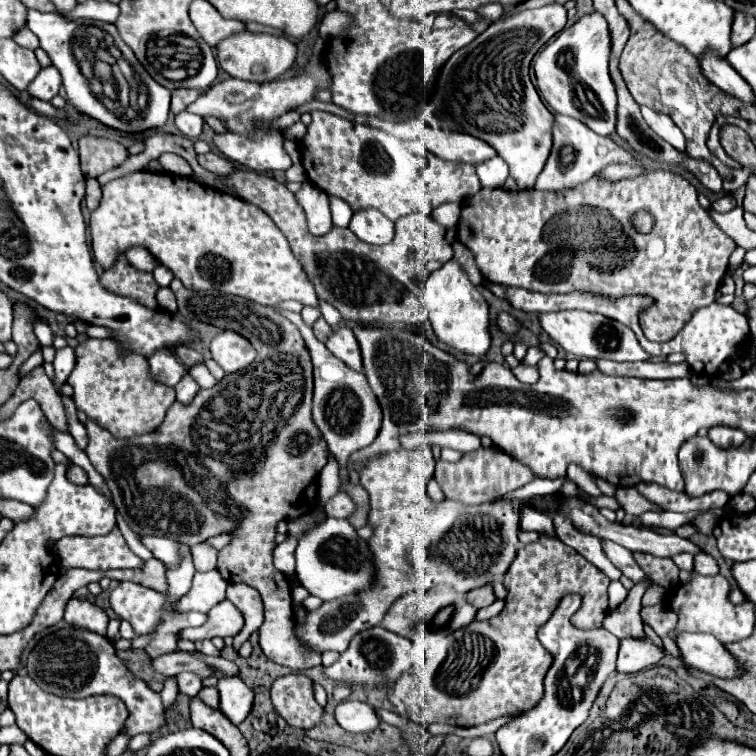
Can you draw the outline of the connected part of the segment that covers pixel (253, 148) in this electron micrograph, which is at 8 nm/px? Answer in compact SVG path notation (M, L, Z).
M232 132L216 134L212 142L228 160L244 164L256 172L264 170L288 170L292 166L290 156L282 148L282 136L278 132L260 132L254 140L236 136Z

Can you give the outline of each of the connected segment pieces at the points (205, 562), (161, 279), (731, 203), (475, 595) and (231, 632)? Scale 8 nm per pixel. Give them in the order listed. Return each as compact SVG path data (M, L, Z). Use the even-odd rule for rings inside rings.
M200 542L196 546L190 548L192 550L192 558L194 558L194 566L200 572L208 572L212 568L216 568L216 548L212 548L208 542Z
M158 264L156 268L154 268L154 278L156 278L156 282L160 284L160 286L168 286L170 284L170 280L174 278L174 274L172 272L168 272L168 268L164 268L162 264Z
M722 194L716 202L712 202L712 208L714 208L716 212L728 212L728 210L732 210L734 206L736 206L736 200L734 200L732 194Z
M484 584L484 586L480 586L480 588L470 590L470 592L466 594L466 600L468 600L470 604L474 604L476 608L490 606L490 604L496 600L494 590L492 590L492 584Z
M222 600L208 612L208 622L200 628L184 628L180 634L182 640L206 640L206 638L226 638L226 636L236 636L244 628L244 616L242 612L230 602Z

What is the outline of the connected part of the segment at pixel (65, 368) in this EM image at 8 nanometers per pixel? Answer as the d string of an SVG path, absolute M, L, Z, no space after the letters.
M66 346L62 350L56 350L56 358L54 358L54 370L56 370L56 378L54 384L60 390L60 384L66 382L66 378L70 376L72 368L76 364L76 352L72 346Z

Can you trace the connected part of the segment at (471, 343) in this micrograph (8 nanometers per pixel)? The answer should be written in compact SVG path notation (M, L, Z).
M446 262L440 270L432 272L426 282L424 282L424 296L422 304L428 310L432 328L436 338L466 354L466 356L476 356L476 358L486 358L492 336L490 336L490 308L484 300L484 296L476 290L476 286L468 280L464 270L456 262Z

